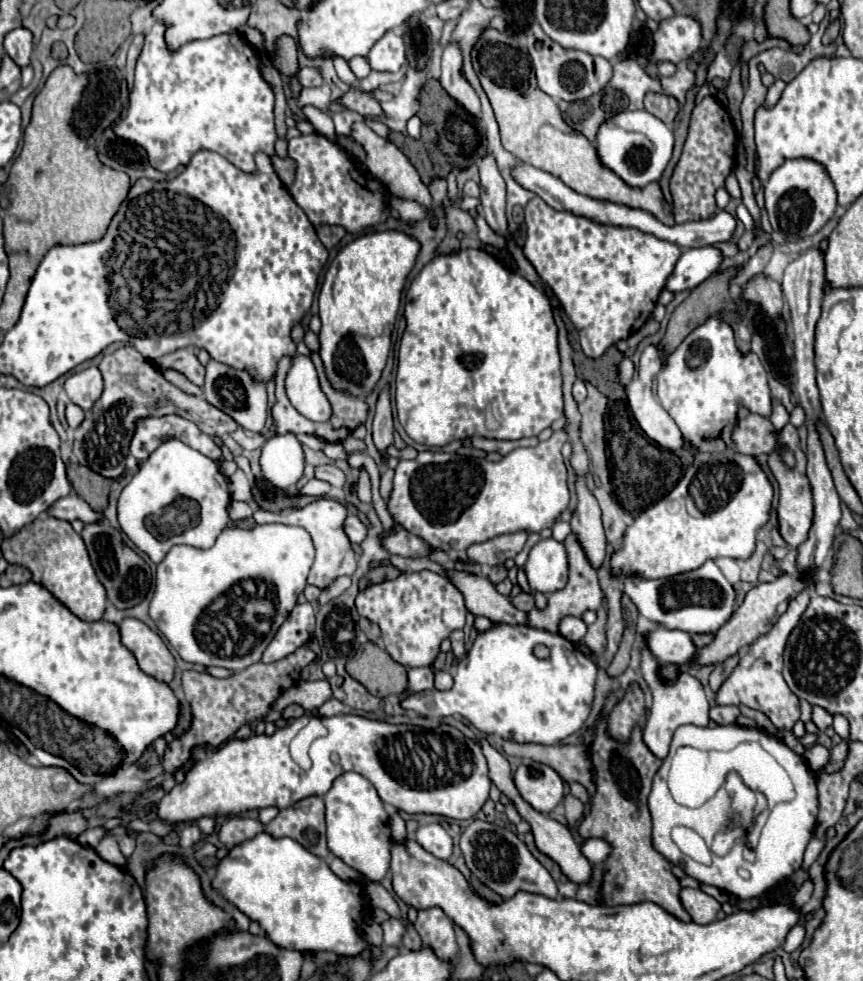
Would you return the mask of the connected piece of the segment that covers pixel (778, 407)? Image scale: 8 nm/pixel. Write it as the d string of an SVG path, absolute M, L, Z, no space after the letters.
M774 399L774 409L772 409L772 417L770 417L770 421L772 421L774 429L780 433L780 431L782 431L782 427L788 423L788 419L790 419L790 415L788 415L788 413L786 413L786 409L782 407L782 403Z

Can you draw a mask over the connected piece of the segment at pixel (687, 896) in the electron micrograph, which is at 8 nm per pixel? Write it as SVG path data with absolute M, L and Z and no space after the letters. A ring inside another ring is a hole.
M684 887L680 891L680 899L682 899L682 905L686 907L686 911L692 915L694 923L702 923L702 925L712 923L720 911L720 903L700 889Z

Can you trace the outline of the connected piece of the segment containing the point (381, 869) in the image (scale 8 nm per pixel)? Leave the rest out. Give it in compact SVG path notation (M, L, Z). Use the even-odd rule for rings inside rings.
M342 773L334 779L326 801L328 849L346 865L360 871L368 881L382 881L390 869L390 821L374 785L358 773Z

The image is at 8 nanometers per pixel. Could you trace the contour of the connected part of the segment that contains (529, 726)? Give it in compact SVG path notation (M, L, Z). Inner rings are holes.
M494 623L492 629L478 633L474 645L464 655L460 665L456 667L454 687L450 691L426 689L414 695L408 695L402 701L404 709L414 709L424 717L444 717L444 715L460 715L468 719L476 729L486 735L498 735L516 743L540 743L540 745L556 745L562 739L576 733L590 715L590 707L594 701L594 683L596 683L596 663L584 655L572 641L564 639L558 633L534 629L530 625L506 625ZM542 643L550 649L548 661L540 661L534 655L534 647Z

